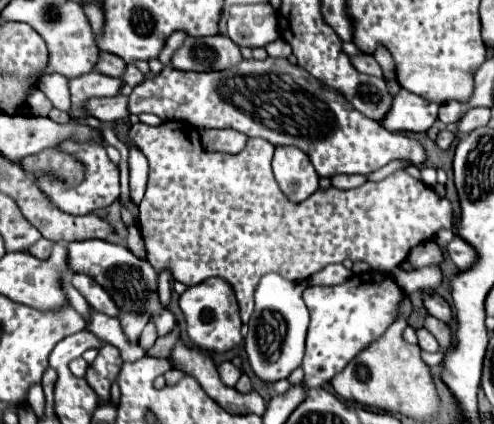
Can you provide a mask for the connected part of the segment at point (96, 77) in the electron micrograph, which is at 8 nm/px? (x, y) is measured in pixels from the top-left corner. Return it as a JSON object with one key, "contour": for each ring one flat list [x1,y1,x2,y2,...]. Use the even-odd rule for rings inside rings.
{"contour":[[95,71,69,79,73,119,85,117,85,111,81,109,85,105,85,101,89,101,91,97,117,95,121,87,123,87,121,79,111,79,111,77,103,75,103,73,95,73]]}

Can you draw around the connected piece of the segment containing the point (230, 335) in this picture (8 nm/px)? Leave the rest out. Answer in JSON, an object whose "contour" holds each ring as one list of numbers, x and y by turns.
{"contour":[[217,277,207,279,195,287,189,287,181,299,179,307,187,321,187,333,191,341,205,351,211,353,223,353,237,345,241,345,241,321,239,321,239,307,235,305,235,295,231,293,229,285,225,281,217,281]]}

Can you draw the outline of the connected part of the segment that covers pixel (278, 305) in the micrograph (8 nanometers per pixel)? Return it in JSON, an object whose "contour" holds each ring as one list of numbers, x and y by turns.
{"contour":[[279,273,263,275,255,289,255,311,249,319,249,333,243,343,255,377,267,385,287,379,293,369,301,367,309,327,309,311,301,297,305,289,307,281,287,281]]}

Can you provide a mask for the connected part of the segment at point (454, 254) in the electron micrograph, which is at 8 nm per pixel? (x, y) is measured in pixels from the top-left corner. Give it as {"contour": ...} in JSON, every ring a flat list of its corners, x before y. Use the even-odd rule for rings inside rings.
{"contour":[[453,237,453,241,447,245,447,255,459,269,467,269,467,265,471,265,471,261,475,261,475,257,471,257,471,247,463,245,463,241,459,241,459,237]]}

